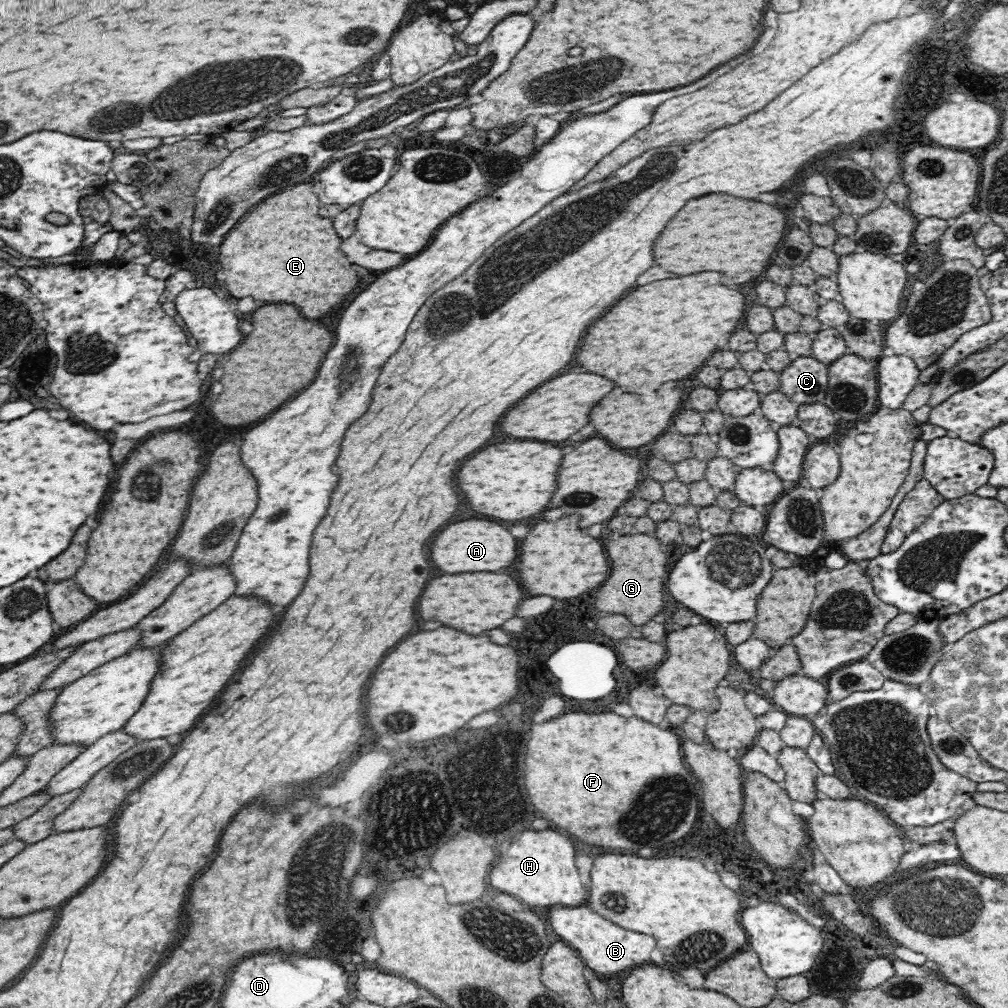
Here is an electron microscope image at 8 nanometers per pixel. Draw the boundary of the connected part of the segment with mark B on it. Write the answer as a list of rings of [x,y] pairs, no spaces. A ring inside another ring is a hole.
[[[586,904],[576,907],[550,907],[546,910],[548,910],[546,914],[548,914],[550,930],[555,938],[576,949],[585,964],[597,973],[625,975],[632,968],[644,962],[651,962],[650,954],[656,948],[656,940],[652,936],[626,930],[604,918]]]

